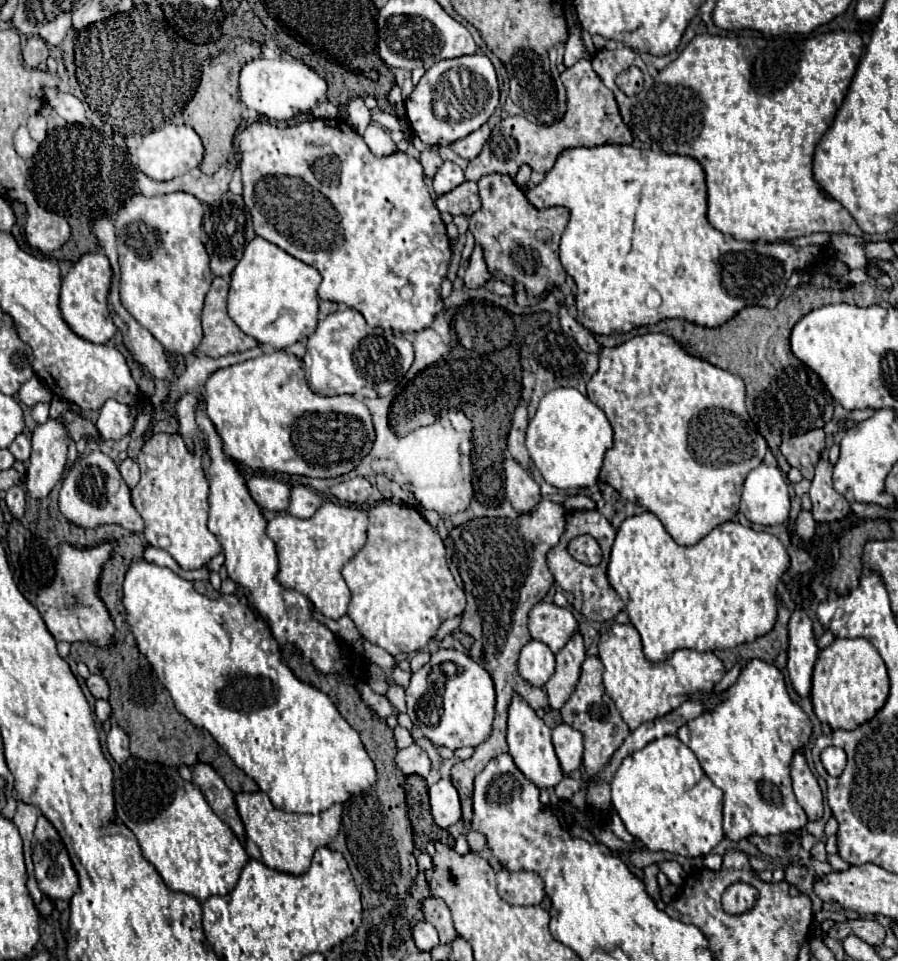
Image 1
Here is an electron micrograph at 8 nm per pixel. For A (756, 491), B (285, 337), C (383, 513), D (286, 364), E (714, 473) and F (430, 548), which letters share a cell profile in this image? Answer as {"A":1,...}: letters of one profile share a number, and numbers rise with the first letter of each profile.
{"A":1,"B":2,"C":3,"D":4,"E":5,"F":3}

